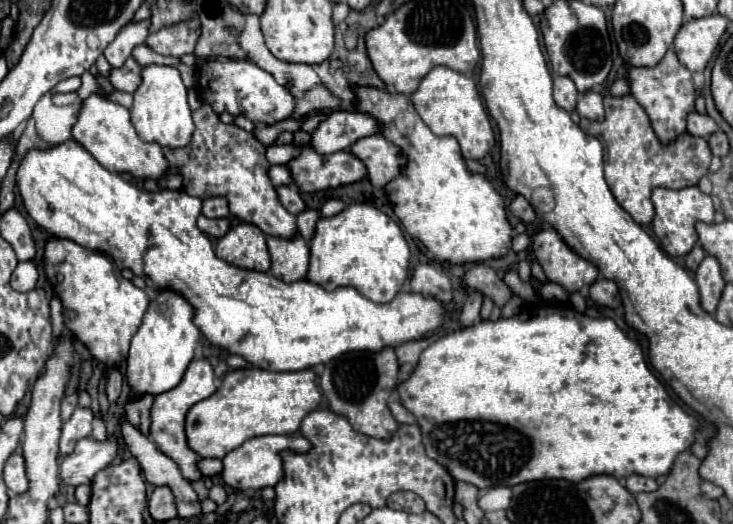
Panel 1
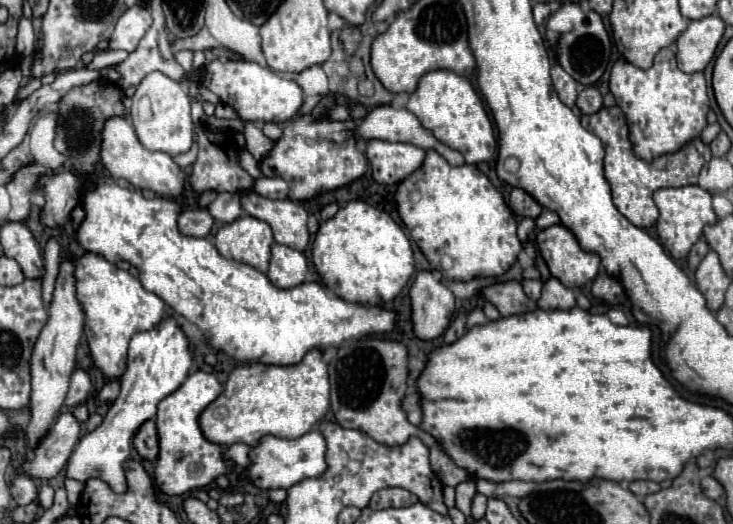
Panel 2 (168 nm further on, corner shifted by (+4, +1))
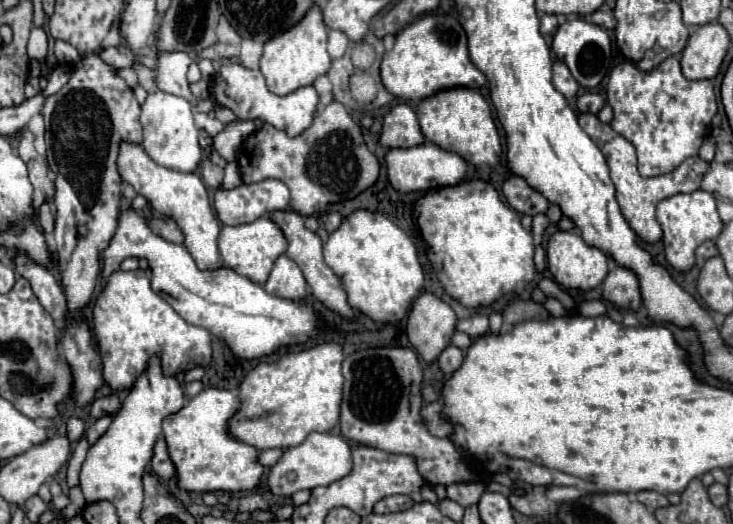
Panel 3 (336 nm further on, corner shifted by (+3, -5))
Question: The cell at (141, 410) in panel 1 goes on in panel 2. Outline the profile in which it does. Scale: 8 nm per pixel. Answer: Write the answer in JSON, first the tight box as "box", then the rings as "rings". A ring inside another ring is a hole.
{"box":[134,420,160,462],"rings":[[[154,420],[142,424],[142,428],[138,430],[138,434],[134,436],[134,448],[138,450],[138,454],[140,454],[144,460],[156,462],[160,448],[158,448],[158,432],[156,432]]]}

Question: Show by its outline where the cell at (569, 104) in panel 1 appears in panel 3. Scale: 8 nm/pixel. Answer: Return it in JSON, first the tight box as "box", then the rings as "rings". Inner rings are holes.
{"box":[553,62,579,100],"rings":[[[555,62],[553,64],[553,84],[559,92],[563,92],[563,96],[567,96],[567,100],[575,98],[577,96],[577,90],[579,90],[579,84],[577,80],[571,76],[569,68],[563,64],[563,62]]]}

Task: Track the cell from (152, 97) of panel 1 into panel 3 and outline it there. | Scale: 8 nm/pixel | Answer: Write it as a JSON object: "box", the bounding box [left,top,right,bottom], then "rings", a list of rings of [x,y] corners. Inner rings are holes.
{"box":[141,90,201,172],"rings":[[[155,90],[147,96],[141,106],[141,126],[143,126],[143,150],[161,166],[173,168],[179,172],[195,172],[201,162],[199,148],[199,130],[193,124],[191,104],[179,96]]]}

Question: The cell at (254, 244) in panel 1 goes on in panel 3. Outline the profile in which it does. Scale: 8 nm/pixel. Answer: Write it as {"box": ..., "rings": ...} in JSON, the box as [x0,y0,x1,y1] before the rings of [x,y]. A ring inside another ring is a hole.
{"box":[219,218,287,284],"rings":[[[259,218],[251,224],[241,224],[241,226],[223,226],[221,234],[219,234],[219,254],[221,254],[221,262],[239,272],[241,276],[251,278],[257,284],[265,284],[269,278],[269,272],[273,268],[273,262],[279,254],[283,254],[287,250],[287,240],[281,234],[279,226],[275,222],[271,222],[269,218]]]}

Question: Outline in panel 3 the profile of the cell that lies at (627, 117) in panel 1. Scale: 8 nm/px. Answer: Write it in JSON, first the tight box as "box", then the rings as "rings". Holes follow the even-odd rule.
{"box":[579,114,709,242],"rings":[[[581,114],[579,116],[579,124],[581,128],[591,136],[591,140],[595,140],[595,144],[601,148],[601,152],[607,158],[609,164],[609,174],[611,180],[615,184],[617,190],[617,202],[621,206],[621,212],[625,216],[625,220],[629,222],[629,226],[639,234],[641,240],[645,242],[657,242],[661,238],[661,224],[655,218],[655,206],[659,200],[669,198],[673,194],[681,194],[681,192],[695,192],[701,184],[703,174],[707,172],[709,164],[705,160],[701,160],[699,156],[691,156],[685,162],[681,162],[673,172],[669,174],[661,174],[661,176],[653,176],[653,178],[643,178],[637,172],[635,166],[635,148],[631,142],[627,142],[623,136],[619,136],[609,124],[603,124],[597,116],[593,114]]]}

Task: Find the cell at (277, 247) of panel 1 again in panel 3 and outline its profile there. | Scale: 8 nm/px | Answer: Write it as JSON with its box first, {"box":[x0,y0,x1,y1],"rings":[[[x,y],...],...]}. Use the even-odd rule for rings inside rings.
{"box":[265,254,307,300],"rings":[[[281,254],[275,260],[275,266],[269,274],[269,280],[265,282],[265,290],[273,296],[287,298],[287,300],[303,300],[307,294],[307,282],[299,266]]]}

